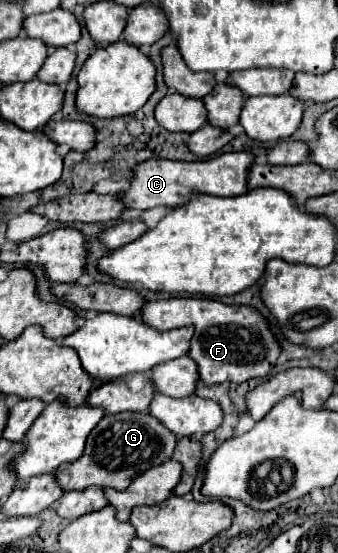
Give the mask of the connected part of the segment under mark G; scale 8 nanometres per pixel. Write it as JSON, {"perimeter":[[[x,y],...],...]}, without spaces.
{"perimeter":[[[105,414],[105,418],[91,430],[83,456],[71,464],[59,466],[59,470],[55,470],[55,480],[67,492],[83,490],[87,486],[111,486],[115,490],[125,490],[135,476],[169,460],[171,450],[175,450],[175,442],[175,434],[149,414]]]}

